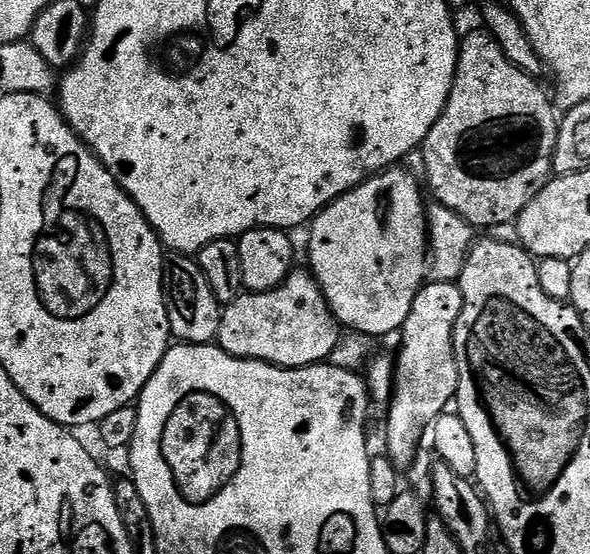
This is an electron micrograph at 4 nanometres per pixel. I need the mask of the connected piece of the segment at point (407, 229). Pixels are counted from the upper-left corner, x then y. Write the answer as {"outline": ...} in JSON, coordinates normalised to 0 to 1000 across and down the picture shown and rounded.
{"outline":[[[669,298],[653,309],[642,309],[629,323],[620,323],[610,336],[600,338],[590,348],[583,348],[575,359],[561,363],[547,381],[541,381],[524,404],[525,415],[525,477],[524,487],[537,504],[549,536],[556,543],[559,561],[581,592],[593,597],[608,597],[612,605],[661,605],[680,599],[681,590],[692,579],[692,565],[698,565],[698,543],[705,543],[705,529],[715,513],[725,504],[725,366],[715,361],[719,338],[695,309],[680,309],[680,300]]]}

